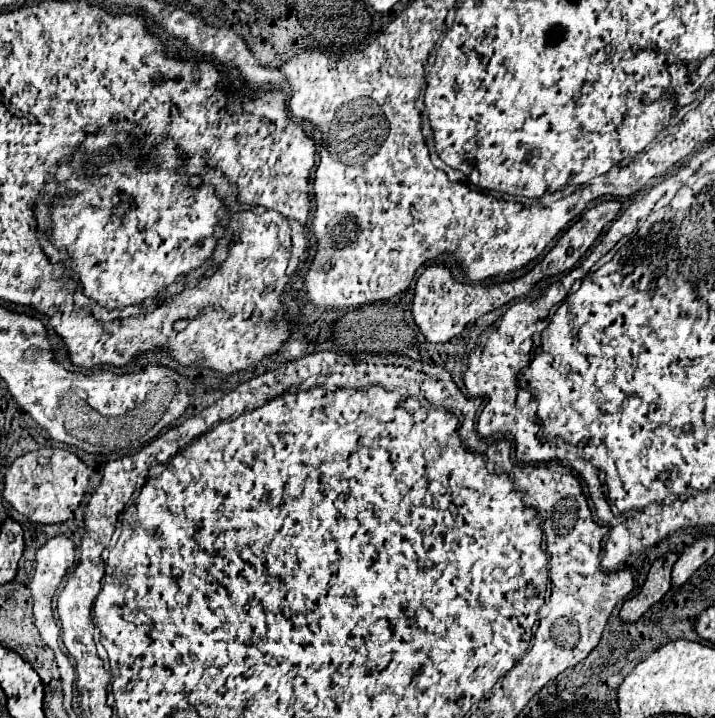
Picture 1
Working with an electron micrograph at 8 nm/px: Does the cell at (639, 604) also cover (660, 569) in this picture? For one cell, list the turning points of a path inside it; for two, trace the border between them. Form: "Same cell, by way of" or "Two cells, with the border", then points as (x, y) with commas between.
Same cell, by way of (652, 590)

